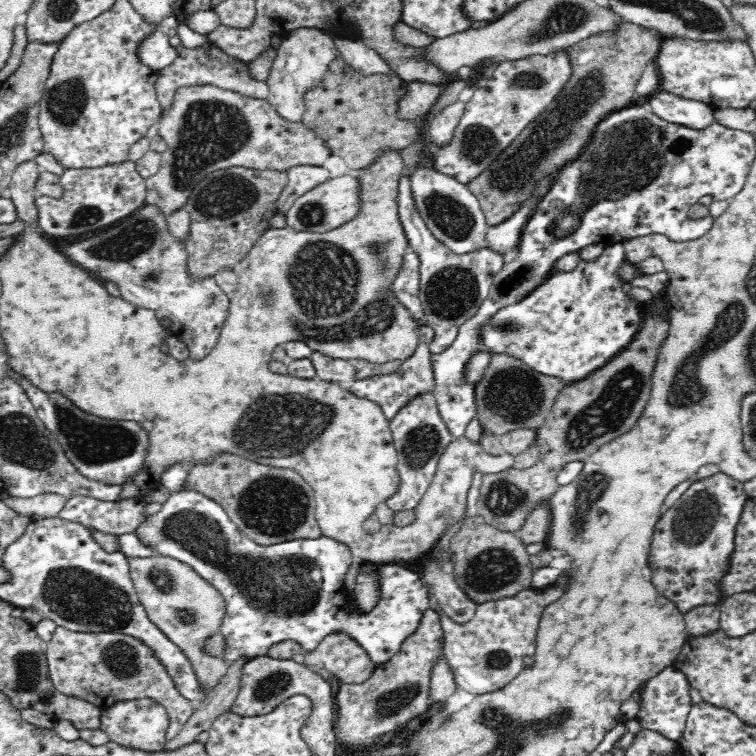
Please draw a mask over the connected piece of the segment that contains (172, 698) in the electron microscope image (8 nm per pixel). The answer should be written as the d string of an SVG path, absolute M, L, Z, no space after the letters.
M56 625L47 642L45 655L55 689L68 697L89 702L102 711L122 700L151 698L160 703L169 719L167 741L180 733L197 707L195 702L180 693L166 665L156 657L156 651L128 633L78 632Z

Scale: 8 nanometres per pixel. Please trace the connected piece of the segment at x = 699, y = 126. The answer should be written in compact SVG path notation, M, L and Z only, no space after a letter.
M660 92L648 100L656 116L672 124L680 124L692 130L704 130L714 123L712 109L704 102L688 100L668 92Z

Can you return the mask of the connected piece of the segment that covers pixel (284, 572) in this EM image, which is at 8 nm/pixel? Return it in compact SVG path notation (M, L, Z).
M168 468L164 474L162 474L161 486L169 492L167 494L167 499L160 506L160 510L156 512L153 516L146 516L144 521L140 521L134 528L134 536L144 545L147 546L153 552L158 555L169 556L184 563L190 565L192 568L196 569L200 576L204 577L216 590L221 592L225 602L225 615L221 624L220 631L224 633L226 637L226 650L224 650L223 658L227 662L232 662L236 657L242 655L248 655L250 658L255 656L266 655L267 650L274 643L280 642L281 640L292 639L304 647L305 651L314 650L317 644L320 644L321 640L326 639L326 636L330 634L346 634L357 644L373 660L375 663L385 663L388 662L395 654L399 654L402 643L411 634L416 632L418 628L424 611L430 609L430 585L423 579L422 571L420 566L408 565L402 563L390 563L390 564L377 564L375 565L375 574L377 574L377 588L379 588L379 595L376 604L369 611L359 610L358 604L350 602L346 596L350 596L348 589L351 589L352 578L355 572L354 567L352 567L353 556L349 552L349 548L345 544L340 544L334 542L330 538L325 536L320 536L318 540L316 539L298 539L289 541L280 541L278 544L271 544L268 546L260 545L253 541L250 537L246 536L242 531L238 530L235 524L230 521L228 514L222 508L221 504L218 504L215 500L208 498L201 492L196 491L196 489L188 485L188 470L182 470L182 468Z

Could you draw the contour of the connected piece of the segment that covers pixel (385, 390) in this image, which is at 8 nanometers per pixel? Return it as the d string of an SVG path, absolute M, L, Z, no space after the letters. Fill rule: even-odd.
M421 325L419 330L419 341L416 350L412 356L401 360L397 366L396 372L388 374L374 374L368 378L358 378L352 382L350 391L360 395L360 397L370 397L372 401L378 401L380 407L384 409L384 415L391 420L396 409L403 405L412 395L421 393L422 391L432 391L436 380L434 380L434 370L431 362L431 352L429 351L429 343L434 337L434 330L430 326Z

